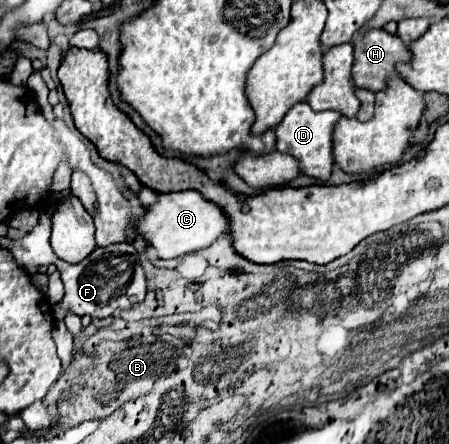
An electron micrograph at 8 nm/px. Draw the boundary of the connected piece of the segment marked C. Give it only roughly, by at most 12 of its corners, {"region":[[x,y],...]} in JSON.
{"region":[[195,189],[159,195],[137,229],[177,259],[229,233]]}

